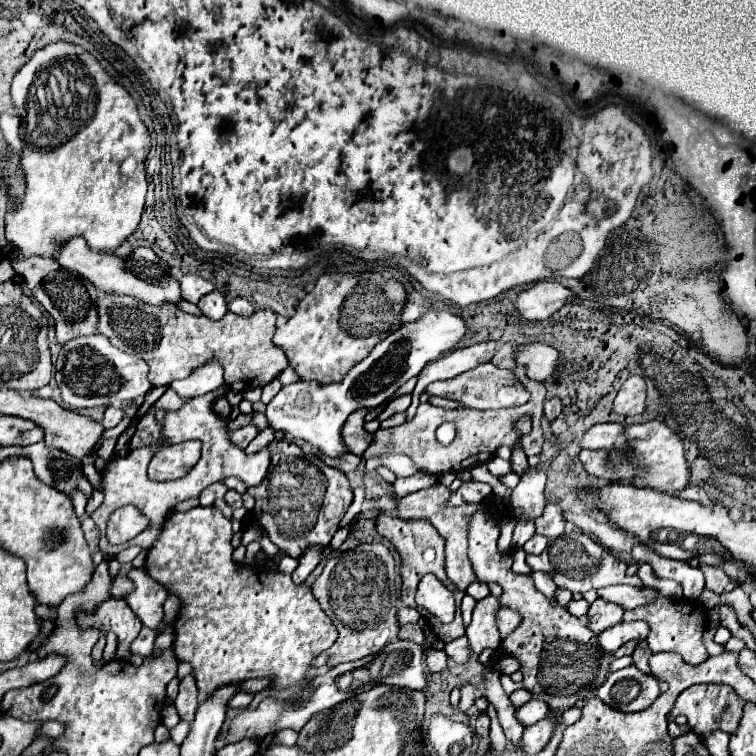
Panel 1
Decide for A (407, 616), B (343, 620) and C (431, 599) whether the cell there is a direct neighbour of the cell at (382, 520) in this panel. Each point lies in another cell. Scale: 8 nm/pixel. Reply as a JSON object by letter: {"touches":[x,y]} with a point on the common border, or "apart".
{"A":{"touches":[409,607]},"B":{"touches":[400,598]},"C":{"touches":[421,579]}}

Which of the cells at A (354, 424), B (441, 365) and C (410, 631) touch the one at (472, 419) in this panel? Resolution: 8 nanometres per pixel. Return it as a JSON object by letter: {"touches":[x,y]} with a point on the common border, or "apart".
{"A":{"touches":[369,445]},"B":{"touches":[415,413]},"C":"apart"}

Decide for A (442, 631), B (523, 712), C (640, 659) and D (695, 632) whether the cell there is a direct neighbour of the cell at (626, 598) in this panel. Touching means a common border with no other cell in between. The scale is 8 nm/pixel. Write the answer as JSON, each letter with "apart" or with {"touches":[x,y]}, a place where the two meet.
{"A":"apart","B":"apart","C":"apart","D":{"touches":[644,604]}}

